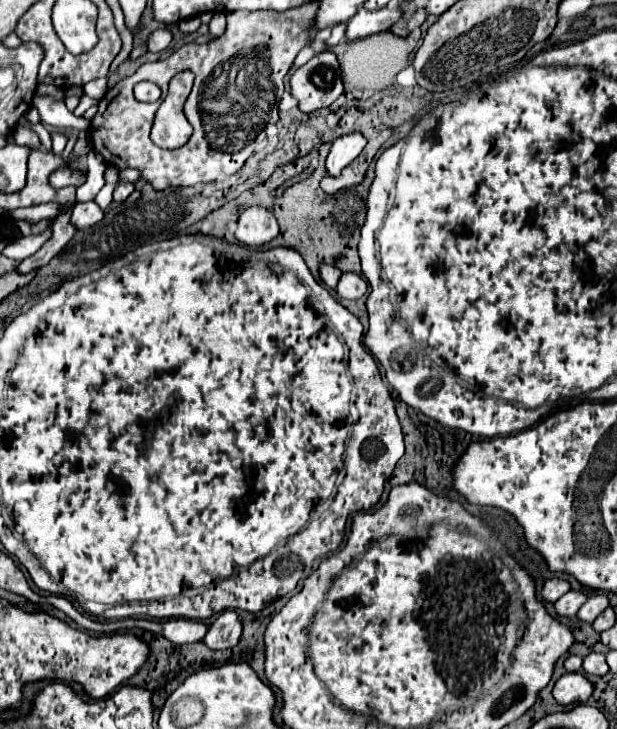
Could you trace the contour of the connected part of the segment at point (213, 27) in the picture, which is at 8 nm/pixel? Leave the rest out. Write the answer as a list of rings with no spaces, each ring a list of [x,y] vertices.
[[[217,12],[211,22],[209,22],[209,34],[213,38],[219,38],[221,34],[225,34],[225,26],[227,26],[227,20],[225,20],[225,14],[223,12]]]

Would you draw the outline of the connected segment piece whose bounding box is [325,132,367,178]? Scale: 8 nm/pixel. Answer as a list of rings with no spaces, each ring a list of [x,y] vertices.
[[[353,132],[353,134],[337,138],[331,144],[331,152],[329,152],[327,160],[325,160],[327,174],[331,178],[337,178],[337,174],[341,174],[341,170],[345,166],[349,166],[361,154],[365,144],[367,144],[367,140],[359,132]]]

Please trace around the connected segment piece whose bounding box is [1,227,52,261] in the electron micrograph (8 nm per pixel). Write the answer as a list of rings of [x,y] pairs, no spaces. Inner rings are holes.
[[[52,227],[43,234],[23,237],[19,240],[9,241],[1,254],[14,260],[23,260],[33,255],[51,237]]]

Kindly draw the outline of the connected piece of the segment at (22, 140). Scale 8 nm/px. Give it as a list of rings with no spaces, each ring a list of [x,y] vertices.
[[[19,124],[19,126],[13,130],[13,138],[15,138],[15,142],[21,144],[21,146],[27,144],[27,142],[31,142],[31,140],[39,140],[37,134],[31,132],[31,128],[29,128],[27,124]]]

